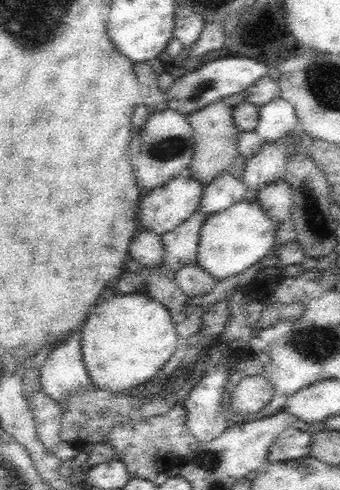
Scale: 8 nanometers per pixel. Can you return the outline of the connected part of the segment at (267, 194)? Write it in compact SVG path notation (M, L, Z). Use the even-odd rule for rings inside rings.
M286 179L265 184L257 190L255 198L266 214L270 215L278 224L291 218L292 189Z

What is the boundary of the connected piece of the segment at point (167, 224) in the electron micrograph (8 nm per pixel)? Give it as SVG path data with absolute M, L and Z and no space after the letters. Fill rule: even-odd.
M184 175L183 177L173 178L164 186L147 190L141 195L137 219L146 230L150 230L153 234L164 235L171 232L199 210L203 188L204 185L194 179L192 175Z

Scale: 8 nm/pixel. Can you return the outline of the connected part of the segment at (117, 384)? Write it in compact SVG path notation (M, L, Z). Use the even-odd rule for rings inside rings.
M141 290L115 295L108 300L101 299L82 325L80 343L84 366L93 386L120 392L156 377L181 341L168 308ZM98 366L102 370L98 370Z

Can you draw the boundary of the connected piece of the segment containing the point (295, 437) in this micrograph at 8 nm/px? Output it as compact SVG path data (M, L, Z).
M294 427L282 430L270 446L270 452L266 456L267 464L296 460L308 455L311 444L310 438L311 433Z

